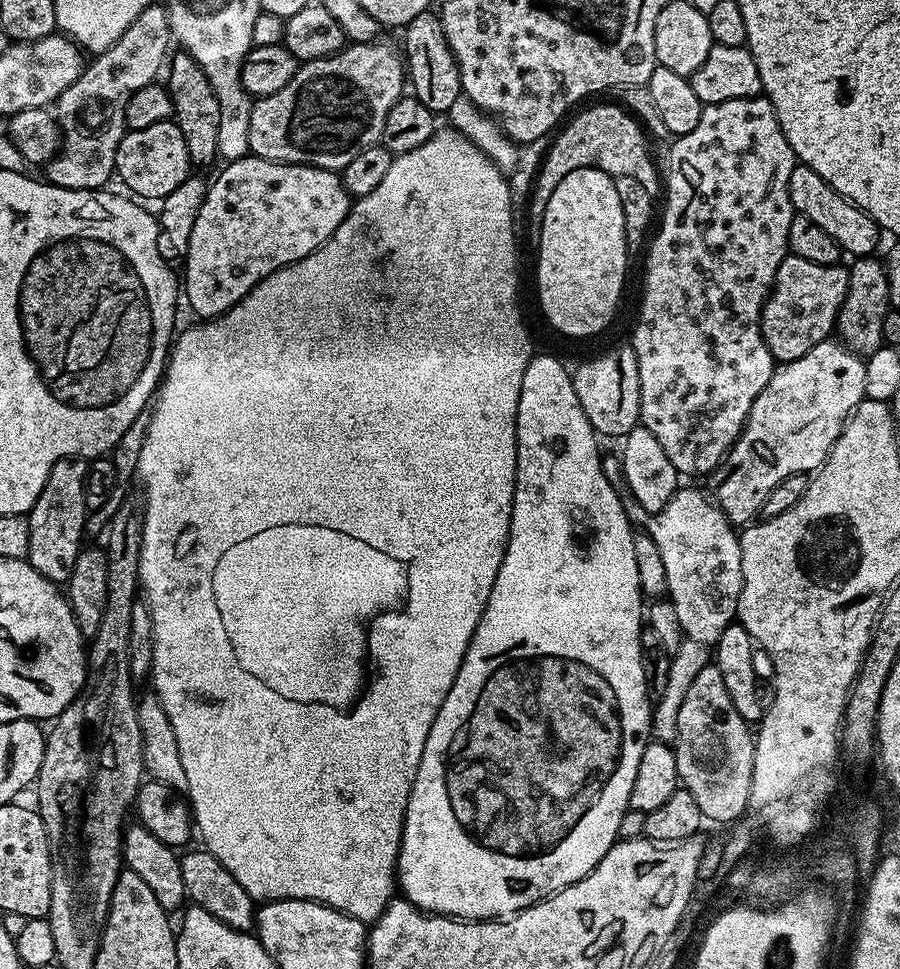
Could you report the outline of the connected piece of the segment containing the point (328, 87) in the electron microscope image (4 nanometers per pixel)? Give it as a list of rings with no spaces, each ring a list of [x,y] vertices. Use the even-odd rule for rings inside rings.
[[[352,42],[341,48],[339,52],[335,52],[332,56],[327,56],[325,60],[309,60],[301,63],[297,67],[294,78],[290,78],[290,82],[286,82],[286,86],[282,86],[282,90],[278,90],[269,96],[259,97],[253,103],[252,113],[250,114],[249,153],[254,156],[261,156],[267,160],[276,160],[279,164],[309,164],[315,168],[343,170],[350,162],[354,162],[354,158],[358,158],[358,154],[362,154],[362,150],[366,150],[371,144],[379,144],[382,126],[386,126],[386,114],[390,114],[390,106],[394,106],[394,102],[400,100],[406,88],[406,68],[402,63],[401,57],[399,55],[396,57],[386,45],[380,43],[357,44]]]

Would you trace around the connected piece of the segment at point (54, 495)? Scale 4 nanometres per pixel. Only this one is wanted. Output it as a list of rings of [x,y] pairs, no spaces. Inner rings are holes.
[[[67,456],[54,462],[42,486],[42,494],[38,494],[34,506],[26,514],[30,526],[27,562],[34,566],[34,570],[38,570],[38,574],[42,574],[58,586],[70,578],[74,562],[78,560],[78,554],[86,540],[84,521],[89,515],[89,510],[84,501],[84,475],[87,469],[88,460],[84,458]]]

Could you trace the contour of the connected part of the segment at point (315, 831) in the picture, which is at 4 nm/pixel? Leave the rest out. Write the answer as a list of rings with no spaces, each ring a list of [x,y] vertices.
[[[440,130],[440,131],[437,131],[437,133],[436,133],[436,135],[434,135],[434,136],[431,136],[431,137],[430,137],[430,139],[429,139],[429,140],[427,140],[427,141],[426,141],[426,142],[422,142],[422,146],[418,146],[418,147],[417,147],[417,148],[415,148],[415,149],[414,149],[414,150],[410,150],[410,151],[409,151],[409,152],[401,152],[401,153],[399,153],[399,155],[397,155],[397,156],[396,156],[396,157],[395,157],[395,159],[393,159],[393,161],[392,161],[392,165],[391,165],[391,166],[390,166],[390,171],[389,171],[389,172],[388,172],[388,173],[386,173],[386,178],[382,178],[382,182],[378,182],[378,186],[377,186],[377,187],[376,187],[376,188],[375,188],[375,189],[374,189],[374,190],[370,190],[370,194],[366,194],[366,195],[365,195],[365,196],[362,196],[362,197],[359,197],[359,199],[357,199],[357,200],[356,200],[356,201],[355,201],[355,203],[353,203],[353,204],[352,204],[352,205],[351,205],[351,207],[349,207],[349,209],[348,209],[348,216],[347,216],[347,218],[345,218],[345,219],[344,219],[344,221],[343,221],[343,222],[342,222],[342,226],[338,226],[338,230],[337,230],[337,231],[336,231],[336,232],[335,232],[335,234],[334,234],[334,235],[333,235],[333,236],[332,236],[332,237],[331,237],[331,238],[329,238],[329,239],[328,239],[328,240],[327,240],[327,242],[325,242],[325,244],[323,244],[323,245],[322,245],[322,246],[318,246],[318,250],[314,250],[314,251],[313,251],[313,252],[312,252],[312,253],[311,253],[311,254],[309,254],[309,255],[308,255],[308,256],[307,256],[307,257],[306,257],[306,258],[302,258],[302,259],[301,259],[301,260],[299,260],[299,261],[298,261],[298,262],[294,262],[294,263],[293,263],[293,264],[288,264],[288,265],[286,265],[286,267],[284,267],[284,268],[280,268],[280,269],[279,269],[279,270],[277,270],[277,272],[275,272],[275,273],[274,273],[274,274],[270,274],[270,275],[269,275],[269,276],[268,276],[268,277],[267,277],[267,278],[266,278],[266,279],[264,279],[264,280],[259,280],[259,281],[258,281],[258,283],[256,283],[256,284],[255,284],[255,286],[254,286],[254,287],[253,287],[253,288],[251,288],[251,289],[250,289],[250,290],[249,290],[249,291],[248,291],[248,294],[247,294],[247,296],[244,296],[244,297],[243,297],[243,298],[241,298],[241,299],[240,299],[240,300],[239,300],[239,302],[237,302],[237,304],[235,304],[235,305],[234,305],[234,307],[232,307],[232,309],[231,309],[231,310],[229,310],[229,312],[223,312],[223,313],[222,313],[222,315],[220,315],[220,316],[217,316],[217,317],[215,317],[215,318],[208,318],[208,319],[205,319],[205,320],[204,320],[204,321],[203,321],[203,322],[196,322],[196,323],[200,323],[200,324],[196,324],[196,325],[194,325],[194,326],[193,326],[193,328],[188,328],[188,329],[186,329],[186,330],[185,330],[185,332],[184,332],[184,333],[182,333],[182,334],[181,334],[181,336],[180,336],[180,333],[179,333],[179,335],[177,335],[177,336],[176,336],[176,337],[175,337],[175,340],[174,340],[174,343],[173,343],[173,344],[172,344],[172,345],[171,345],[171,348],[170,348],[170,357],[169,357],[169,358],[168,358],[168,360],[167,360],[167,362],[166,362],[166,367],[165,367],[165,369],[164,369],[164,375],[163,375],[163,377],[162,377],[162,379],[161,379],[161,381],[160,381],[160,383],[159,383],[159,385],[158,385],[158,388],[159,388],[159,391],[157,391],[157,392],[156,392],[156,393],[155,393],[155,396],[154,396],[154,405],[153,405],[153,406],[152,406],[152,407],[151,407],[151,410],[150,410],[150,412],[151,412],[151,416],[150,416],[150,418],[149,418],[149,428],[148,428],[148,429],[147,429],[147,430],[146,430],[146,436],[145,436],[145,442],[144,442],[144,443],[142,443],[142,452],[141,452],[141,454],[140,454],[140,455],[139,455],[139,459],[138,459],[138,466],[137,466],[137,470],[136,470],[136,476],[137,476],[137,477],[138,477],[138,480],[139,480],[139,482],[140,482],[140,480],[141,480],[141,482],[142,482],[142,483],[144,483],[144,496],[145,496],[145,500],[142,500],[142,515],[143,515],[143,517],[144,517],[144,529],[143,529],[143,530],[142,530],[142,554],[141,554],[141,555],[140,555],[140,588],[141,588],[141,589],[142,589],[142,600],[143,600],[143,603],[145,603],[145,604],[147,604],[147,605],[148,605],[148,612],[149,612],[149,613],[150,613],[150,614],[151,614],[151,616],[152,616],[152,675],[151,675],[151,677],[150,677],[150,682],[151,682],[151,684],[152,684],[152,683],[153,683],[153,684],[154,684],[154,685],[155,685],[155,686],[156,686],[156,688],[154,688],[154,695],[156,695],[156,696],[157,696],[157,697],[158,697],[158,698],[159,698],[159,700],[160,700],[160,705],[161,705],[161,706],[162,706],[162,710],[166,710],[166,718],[170,718],[170,726],[174,726],[174,734],[175,734],[175,736],[176,736],[176,737],[177,737],[177,738],[178,738],[178,754],[182,754],[182,766],[183,766],[183,768],[184,768],[184,769],[185,769],[185,770],[186,770],[186,782],[187,782],[187,783],[188,783],[188,790],[187,790],[187,793],[186,793],[186,799],[187,799],[187,801],[188,801],[188,803],[189,803],[189,805],[190,805],[190,807],[191,807],[191,809],[192,809],[192,815],[193,815],[193,817],[194,817],[194,824],[195,824],[195,827],[196,827],[196,828],[197,828],[197,829],[198,829],[198,836],[201,836],[201,838],[202,838],[202,839],[204,839],[204,844],[203,844],[203,847],[204,847],[204,848],[205,848],[205,849],[207,849],[207,851],[209,851],[209,852],[211,852],[211,853],[212,853],[212,856],[213,856],[213,857],[214,857],[214,858],[218,858],[218,862],[219,862],[219,863],[220,863],[220,864],[221,864],[221,865],[222,865],[222,867],[223,867],[223,868],[224,868],[224,869],[226,869],[226,870],[227,870],[227,872],[228,872],[228,873],[229,873],[229,874],[231,874],[231,876],[232,876],[232,877],[233,877],[233,878],[234,878],[234,879],[236,879],[236,881],[237,881],[237,882],[238,882],[238,883],[240,883],[240,885],[242,885],[242,887],[243,887],[243,888],[245,888],[245,890],[247,890],[247,891],[248,891],[248,893],[250,893],[250,894],[251,894],[251,896],[252,896],[252,898],[253,898],[253,901],[256,901],[256,902],[271,902],[271,901],[273,901],[273,900],[315,900],[315,901],[316,901],[316,903],[318,903],[318,904],[326,904],[326,905],[328,905],[328,907],[329,907],[329,908],[336,908],[336,909],[337,909],[337,910],[339,910],[339,912],[345,912],[345,913],[347,913],[347,915],[348,915],[348,916],[353,916],[353,918],[354,918],[354,919],[355,919],[355,920],[363,920],[363,921],[365,921],[365,922],[375,922],[375,921],[377,921],[377,920],[379,920],[379,919],[380,919],[380,916],[381,916],[381,914],[382,914],[382,913],[384,913],[384,909],[385,909],[385,908],[387,908],[387,907],[388,907],[388,905],[389,905],[389,903],[390,903],[390,901],[391,901],[391,900],[392,900],[392,899],[393,899],[393,896],[394,896],[394,893],[392,893],[392,888],[393,888],[393,892],[394,892],[394,885],[395,885],[395,884],[396,884],[396,883],[397,883],[397,880],[398,880],[398,861],[399,861],[399,859],[400,859],[400,840],[401,840],[401,838],[402,838],[402,837],[404,837],[404,811],[405,811],[405,810],[406,810],[406,809],[407,809],[407,808],[408,808],[408,799],[409,799],[409,798],[410,798],[410,790],[411,790],[411,789],[412,789],[412,783],[413,783],[413,782],[414,782],[414,778],[415,778],[415,777],[416,777],[416,775],[417,775],[417,774],[418,774],[418,766],[419,766],[419,765],[420,765],[420,763],[421,763],[421,762],[422,762],[422,750],[423,750],[423,749],[424,749],[424,747],[425,747],[425,746],[426,746],[426,734],[430,734],[430,726],[434,726],[434,718],[435,718],[435,717],[436,717],[436,715],[437,715],[437,714],[438,714],[438,710],[439,710],[439,709],[440,709],[440,707],[441,707],[441,706],[442,706],[442,702],[443,702],[443,701],[444,701],[444,699],[445,699],[445,698],[446,698],[446,694],[450,694],[450,686],[454,686],[454,678],[455,678],[455,677],[456,677],[456,675],[457,675],[457,674],[458,674],[458,670],[459,670],[459,669],[460,669],[460,667],[461,667],[461,666],[462,666],[462,662],[463,662],[463,661],[464,661],[464,655],[465,655],[465,654],[466,654],[466,650],[467,650],[467,649],[468,649],[468,643],[469,643],[469,642],[470,642],[470,641],[472,641],[472,635],[473,635],[473,634],[474,634],[474,630],[475,630],[475,629],[476,629],[476,627],[477,627],[477,626],[478,626],[478,622],[479,622],[479,621],[480,621],[480,618],[479,618],[479,617],[480,617],[480,615],[482,615],[482,614],[483,614],[483,612],[484,612],[484,607],[485,607],[485,606],[486,606],[486,602],[487,602],[487,601],[488,601],[488,599],[489,599],[489,598],[490,598],[490,590],[494,590],[494,576],[496,576],[496,575],[497,575],[497,574],[498,574],[498,570],[499,570],[499,569],[500,569],[500,567],[501,567],[501,566],[502,566],[502,558],[503,558],[503,557],[504,557],[504,554],[503,554],[503,553],[504,553],[504,551],[505,551],[505,550],[506,550],[506,546],[507,546],[507,545],[508,545],[508,535],[509,535],[509,534],[510,534],[510,522],[511,522],[511,521],[512,521],[512,507],[513,507],[513,506],[514,506],[514,490],[515,490],[515,489],[516,489],[516,415],[517,415],[517,414],[518,414],[518,398],[519,398],[519,397],[520,397],[520,391],[521,391],[521,390],[522,390],[522,374],[526,374],[526,366],[527,366],[527,365],[528,365],[528,363],[530,363],[530,362],[531,362],[531,360],[532,360],[532,358],[533,358],[533,355],[534,355],[534,349],[532,349],[532,336],[531,336],[531,334],[530,334],[530,333],[528,333],[528,328],[527,328],[527,326],[526,326],[526,325],[524,325],[524,320],[523,320],[523,318],[522,318],[522,317],[520,317],[520,304],[519,304],[519,302],[518,302],[518,301],[516,301],[516,287],[518,287],[518,286],[519,286],[519,284],[520,284],[520,280],[519,280],[519,278],[518,278],[518,277],[516,277],[516,232],[515,232],[515,230],[514,230],[514,229],[512,229],[512,213],[514,213],[514,207],[513,207],[513,204],[512,204],[512,200],[511,200],[511,190],[510,190],[510,188],[509,188],[509,181],[508,181],[508,180],[507,180],[507,179],[506,179],[506,176],[505,176],[505,173],[503,173],[503,172],[501,172],[501,171],[500,171],[500,170],[499,170],[499,169],[498,169],[498,168],[497,168],[497,166],[496,166],[496,164],[495,164],[495,163],[494,163],[494,162],[493,162],[493,161],[492,161],[492,160],[491,160],[491,158],[490,158],[490,157],[488,157],[488,156],[487,156],[487,154],[485,154],[485,153],[484,153],[484,152],[483,152],[483,150],[482,150],[482,149],[480,149],[480,148],[479,148],[479,147],[478,147],[478,146],[477,146],[477,145],[476,145],[476,144],[475,144],[475,142],[474,142],[474,141],[472,141],[472,140],[470,140],[470,139],[468,139],[468,137],[467,137],[467,136],[464,136],[464,135],[463,135],[463,133],[461,133],[461,132],[458,132],[458,131],[455,131],[455,130],[447,130],[447,131],[448,131],[448,132],[444,132],[444,130]]]

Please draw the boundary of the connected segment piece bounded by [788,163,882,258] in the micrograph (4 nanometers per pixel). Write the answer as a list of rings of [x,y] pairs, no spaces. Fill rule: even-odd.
[[[797,163],[796,168],[790,174],[788,189],[793,209],[799,215],[810,218],[814,226],[826,230],[826,234],[830,234],[830,238],[838,242],[841,250],[847,255],[849,252],[849,257],[870,256],[877,251],[875,248],[880,244],[882,230],[874,222],[874,218],[867,216],[857,204],[851,204],[842,194],[838,194],[838,190],[831,188],[819,174],[810,170],[810,166]]]

